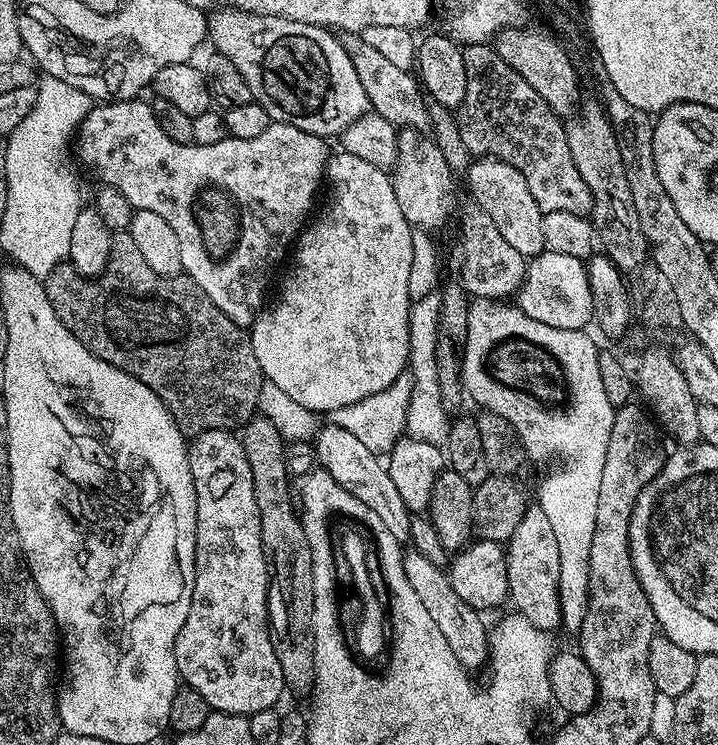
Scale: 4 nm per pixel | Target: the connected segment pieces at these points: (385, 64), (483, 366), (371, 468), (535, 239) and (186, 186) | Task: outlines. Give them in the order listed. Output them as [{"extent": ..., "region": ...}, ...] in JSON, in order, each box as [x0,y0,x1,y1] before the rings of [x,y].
[{"extent":[339,32,429,130],"region":[[[345,32],[339,37],[339,42],[346,50],[346,54],[350,56],[350,62],[354,62],[354,70],[366,90],[368,107],[371,111],[386,118],[386,122],[395,124],[400,130],[405,128],[424,130],[429,127],[429,101],[426,99],[419,79],[411,71],[393,66],[384,55],[374,50],[374,46],[368,45],[363,35]]]},{"extent":[480,334,572,416],"region":[[[519,334],[492,340],[488,352],[484,352],[484,360],[480,360],[480,372],[484,372],[492,384],[500,384],[500,388],[524,396],[524,400],[532,400],[540,412],[552,412],[552,416],[568,416],[568,412],[572,412],[572,388],[568,388],[566,366],[552,348],[537,340],[527,340]]]},{"extent":[314,422,411,541],"region":[[[331,422],[325,424],[325,428],[323,425],[314,437],[317,465],[323,471],[328,472],[330,478],[334,478],[334,482],[338,482],[338,486],[342,486],[342,490],[350,490],[350,494],[354,494],[354,498],[358,498],[358,502],[370,506],[370,510],[374,510],[374,514],[378,514],[378,518],[382,518],[386,530],[390,530],[390,534],[394,534],[396,540],[407,541],[410,534],[411,513],[408,511],[406,502],[402,502],[402,497],[399,496],[398,490],[394,487],[394,481],[390,479],[385,461],[377,453],[366,450],[366,442],[354,438],[354,434],[350,434],[350,430],[346,430],[341,424]]]},{"extent":[466,156,545,258],"region":[[[481,156],[469,163],[466,173],[468,192],[476,199],[475,207],[479,211],[490,214],[494,226],[498,226],[498,234],[518,250],[526,258],[537,256],[545,251],[542,242],[542,218],[538,202],[534,202],[534,194],[530,194],[530,186],[526,186],[526,178],[514,166],[502,162],[493,156]]]},{"extent":[78,98,330,325],"region":[[[137,98],[97,103],[80,123],[78,144],[79,140],[80,160],[96,172],[100,182],[117,188],[133,209],[154,210],[154,214],[170,222],[182,253],[183,275],[190,277],[230,322],[252,325],[265,307],[264,291],[276,263],[289,255],[294,241],[313,215],[312,203],[320,180],[322,184],[325,179],[330,155],[330,149],[324,145],[325,137],[306,134],[298,126],[272,122],[255,138],[229,135],[222,142],[214,142],[214,146],[179,145],[162,132],[151,103]]]}]

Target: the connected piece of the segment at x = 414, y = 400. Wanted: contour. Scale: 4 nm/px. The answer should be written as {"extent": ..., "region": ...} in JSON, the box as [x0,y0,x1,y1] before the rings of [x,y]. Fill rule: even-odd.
{"extent":[405,291,448,447],"region":[[[437,291],[430,292],[409,305],[410,350],[408,370],[412,377],[410,406],[407,408],[405,431],[411,439],[443,447],[447,439],[448,413],[441,404],[438,387],[437,342],[440,337],[441,298]]]}

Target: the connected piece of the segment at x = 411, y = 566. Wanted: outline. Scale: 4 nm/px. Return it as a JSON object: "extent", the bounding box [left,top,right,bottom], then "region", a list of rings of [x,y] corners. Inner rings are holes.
{"extent":[404,550,490,672],"region":[[[415,550],[404,552],[404,573],[414,586],[414,590],[421,599],[422,606],[429,611],[430,618],[437,623],[438,630],[450,645],[450,650],[458,659],[460,665],[474,672],[476,668],[487,665],[490,658],[490,634],[484,626],[481,613],[467,605],[462,598],[455,593],[450,585],[447,573],[436,566],[425,555]]]}

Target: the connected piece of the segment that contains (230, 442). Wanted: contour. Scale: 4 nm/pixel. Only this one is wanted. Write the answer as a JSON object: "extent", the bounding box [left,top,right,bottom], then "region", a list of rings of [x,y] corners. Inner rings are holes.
{"extent":[174,428,286,717],"region":[[[222,428],[206,430],[191,437],[188,446],[196,495],[196,581],[190,614],[178,630],[174,654],[179,679],[198,690],[212,712],[249,717],[258,710],[276,708],[286,689],[268,626],[268,563],[262,550],[258,502],[254,502],[254,474],[250,474],[241,437],[232,435],[236,434]]]}

